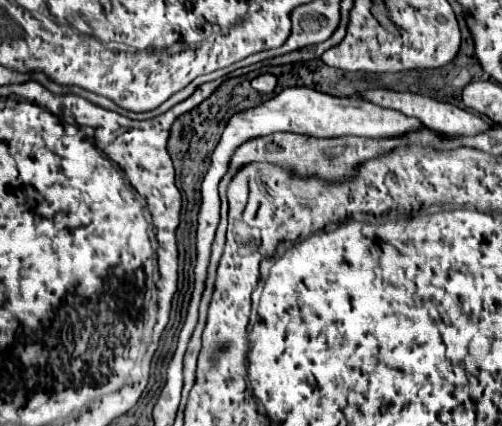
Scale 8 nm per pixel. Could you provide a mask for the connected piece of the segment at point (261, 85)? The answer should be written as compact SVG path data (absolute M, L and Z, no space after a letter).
M261 73L253 79L253 87L259 91L259 93L273 93L277 85L277 77L271 75L271 73Z

